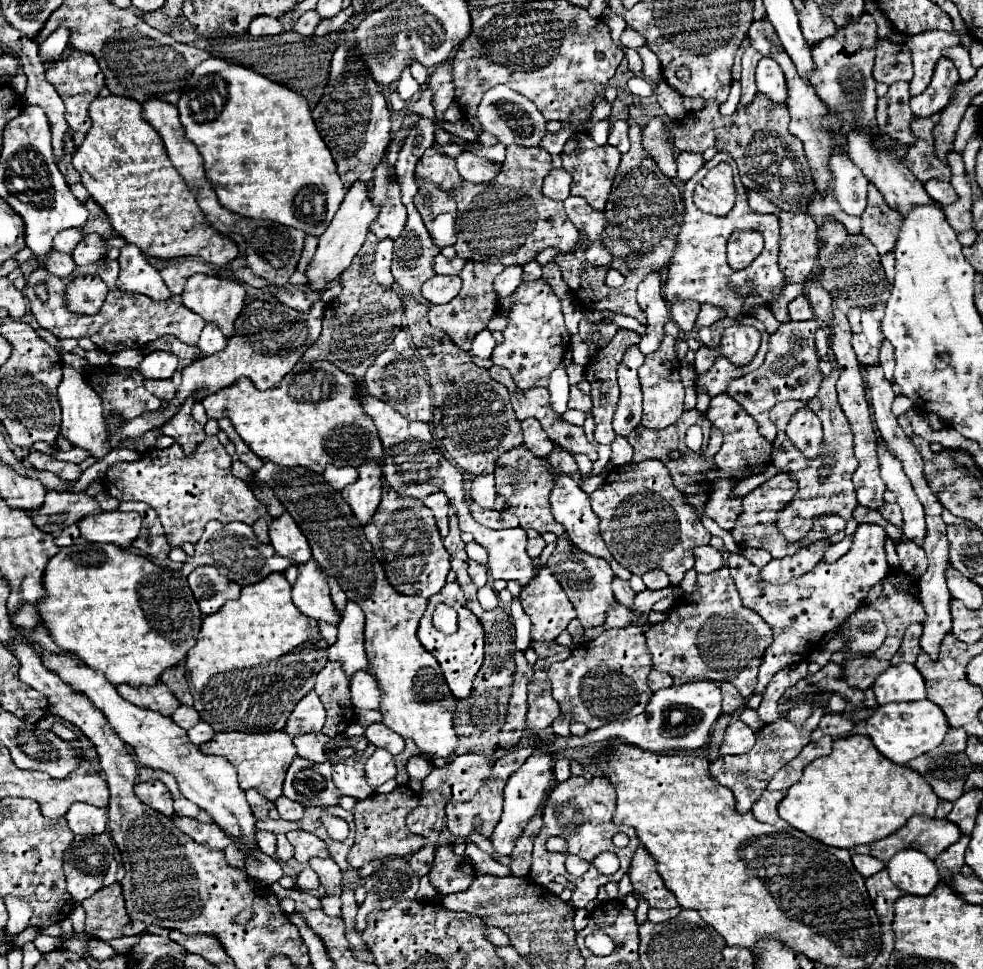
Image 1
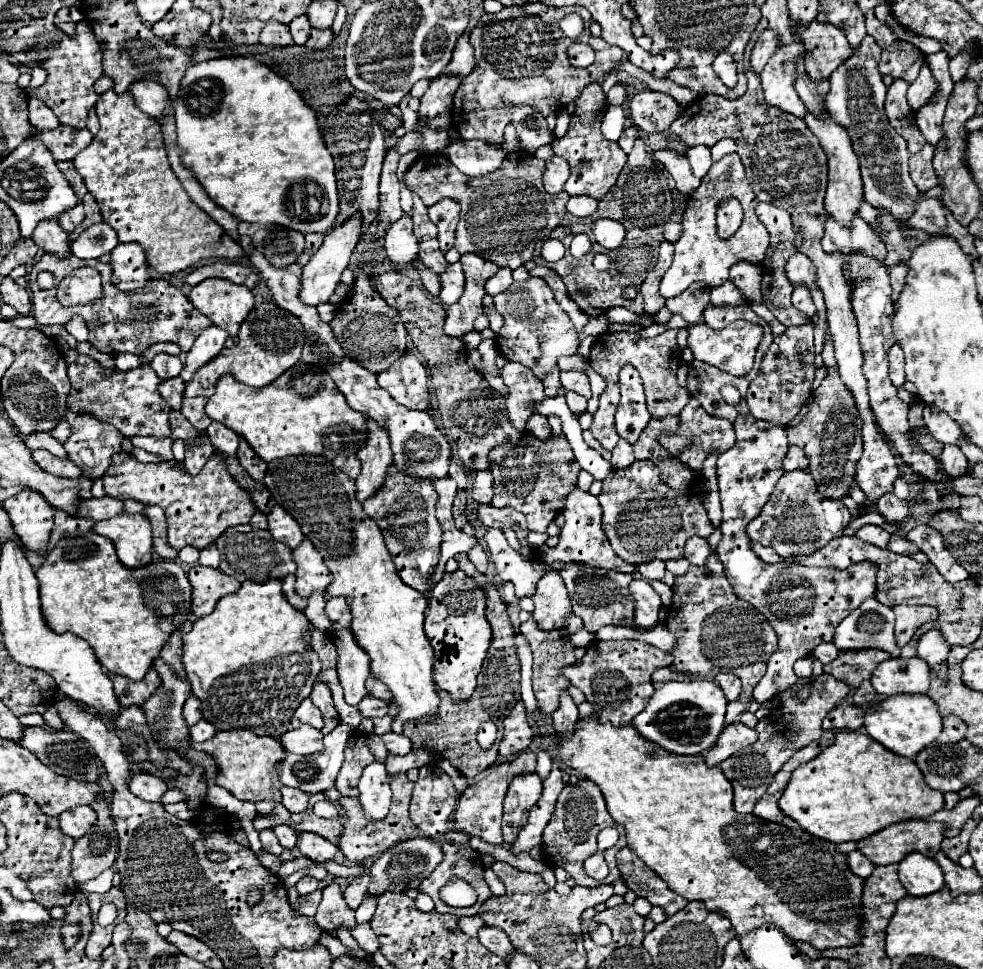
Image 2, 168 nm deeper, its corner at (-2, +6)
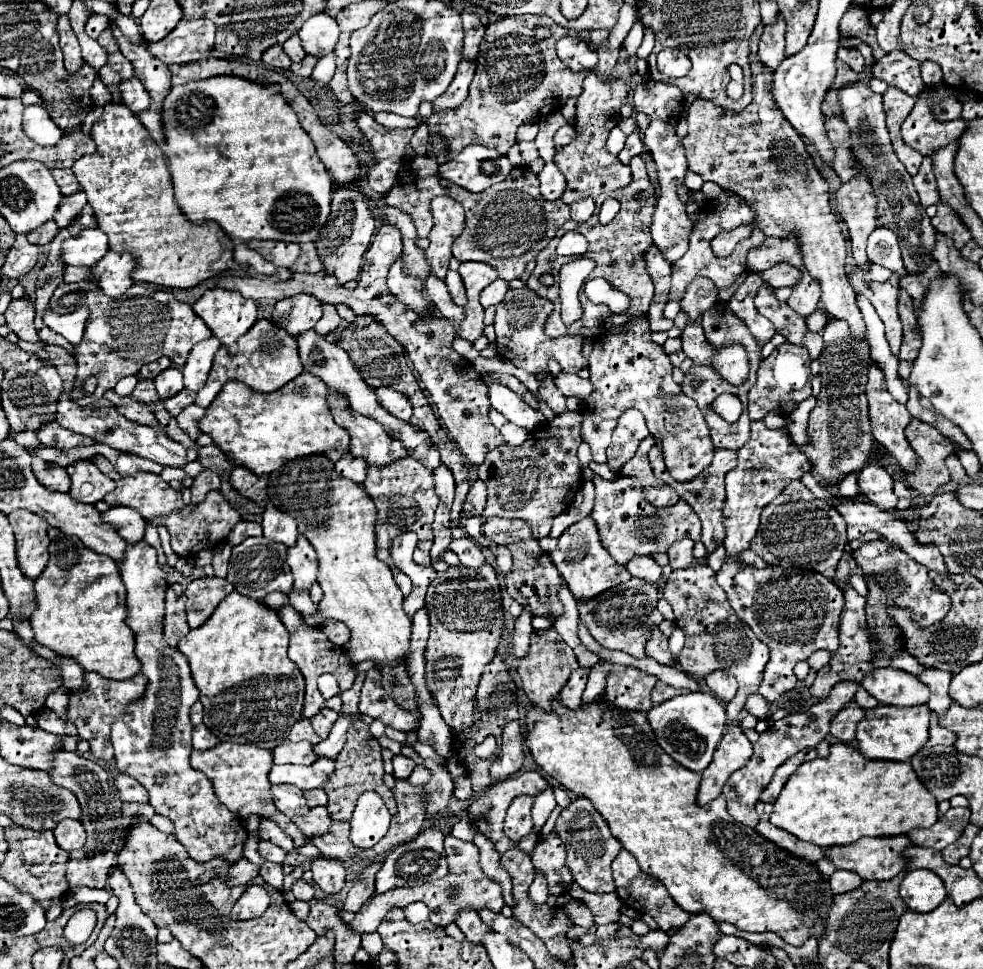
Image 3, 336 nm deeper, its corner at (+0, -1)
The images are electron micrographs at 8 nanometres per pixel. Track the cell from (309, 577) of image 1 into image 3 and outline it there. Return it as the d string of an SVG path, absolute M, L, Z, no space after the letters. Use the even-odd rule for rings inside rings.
M298 535L296 545L288 549L286 563L290 565L292 575L294 575L294 589L296 591L310 589L310 585L318 577L318 565L316 565L314 549L310 547L310 543L304 535Z

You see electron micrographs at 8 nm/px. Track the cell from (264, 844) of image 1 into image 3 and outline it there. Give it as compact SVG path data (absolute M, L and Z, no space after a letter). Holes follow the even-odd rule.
M260 841L258 853L260 853L266 861L272 861L272 863L284 863L284 857L286 857L286 851L280 849L278 845L270 843L270 841Z

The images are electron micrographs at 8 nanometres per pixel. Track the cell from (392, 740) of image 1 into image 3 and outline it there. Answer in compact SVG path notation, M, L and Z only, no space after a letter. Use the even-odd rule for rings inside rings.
M396 755L396 757L394 757L394 777L396 777L396 779L406 781L406 779L412 775L414 767L416 767L416 763L414 763L412 759L408 759L408 757L404 757L404 755Z

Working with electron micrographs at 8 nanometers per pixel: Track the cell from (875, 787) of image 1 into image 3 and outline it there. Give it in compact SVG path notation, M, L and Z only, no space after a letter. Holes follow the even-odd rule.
M846 743L830 747L830 755L798 767L774 801L772 825L824 847L848 845L864 835L894 837L916 827L932 827L938 819L938 801L914 775L910 763L870 761Z

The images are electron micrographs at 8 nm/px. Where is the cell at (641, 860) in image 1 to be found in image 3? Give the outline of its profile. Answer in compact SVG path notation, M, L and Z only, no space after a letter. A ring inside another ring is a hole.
M622 849L622 851L618 853L618 857L614 859L612 871L614 871L614 881L616 881L616 893L618 893L618 897L622 899L622 903L624 903L626 907L632 907L634 911L638 911L638 913L642 913L642 915L650 915L650 917L658 923L658 927L660 927L662 931L668 931L670 927L682 927L682 925L690 919L690 913L684 911L684 909L680 909L680 907L674 903L674 899L670 897L670 893L666 891L666 887L664 887L658 879L654 879L654 877L650 877L648 873L644 873L644 871L640 869L640 865L636 863L634 855L628 853L626 849Z

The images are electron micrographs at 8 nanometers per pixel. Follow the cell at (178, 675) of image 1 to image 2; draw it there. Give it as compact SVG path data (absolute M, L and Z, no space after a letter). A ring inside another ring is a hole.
M176 630L174 636L168 640L168 644L162 648L160 658L178 674L178 678L186 680L184 674L184 666L182 666L182 654L184 654L184 646L182 646L182 630Z

